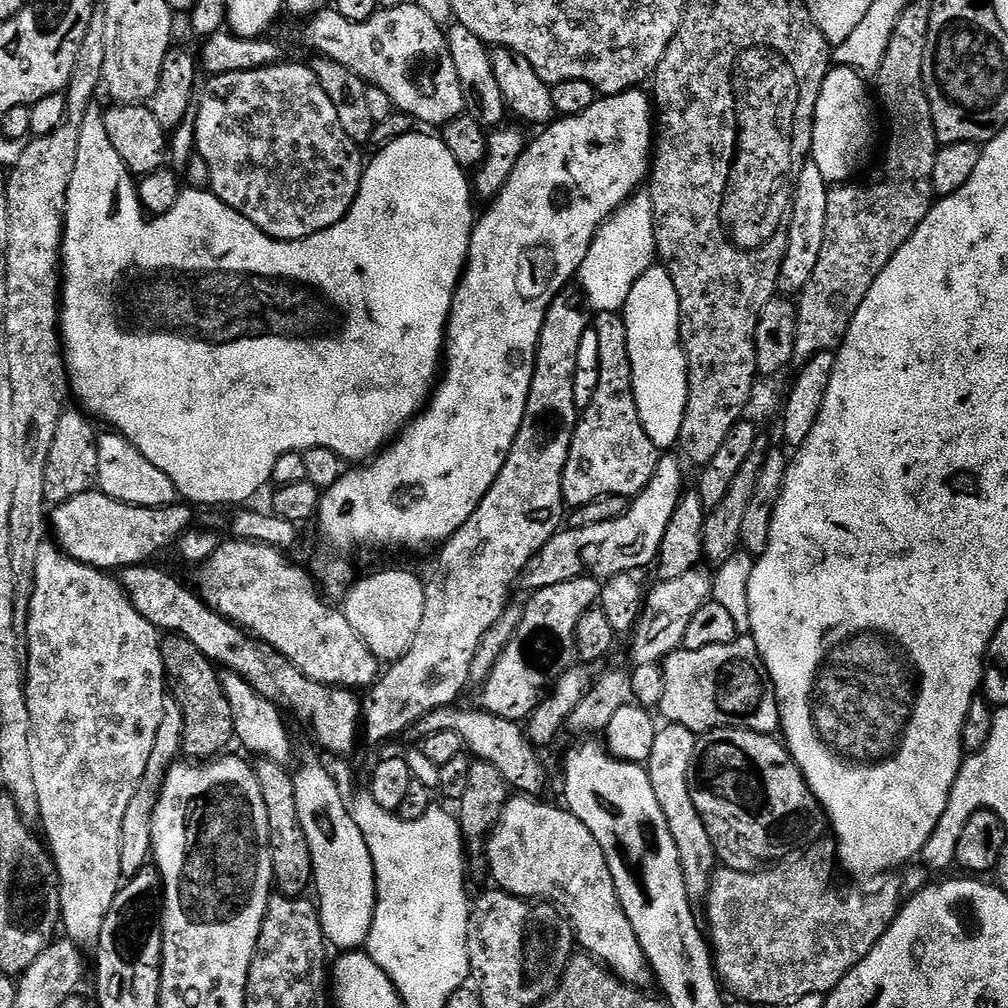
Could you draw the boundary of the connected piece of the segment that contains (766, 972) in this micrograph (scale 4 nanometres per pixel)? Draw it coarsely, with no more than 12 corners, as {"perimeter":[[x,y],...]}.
{"perimeter":[[838,845],[706,897],[717,977],[753,1006],[831,992],[900,913],[895,871],[843,892]]}

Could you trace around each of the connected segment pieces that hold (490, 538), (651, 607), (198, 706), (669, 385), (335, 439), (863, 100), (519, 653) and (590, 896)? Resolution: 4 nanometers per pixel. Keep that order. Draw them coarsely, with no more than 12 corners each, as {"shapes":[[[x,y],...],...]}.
{"shapes":[[[586,296],[546,310],[526,414],[444,541],[410,650],[362,700],[392,740],[453,705],[561,531]],[[700,566],[647,589],[630,636],[636,664],[660,664],[683,645],[712,599]],[[181,634],[160,649],[183,708],[184,752],[221,755],[236,734],[221,669]],[[667,267],[634,282],[622,315],[640,421],[675,449],[688,355]],[[88,107],[71,391],[240,504],[434,391],[472,241],[439,135],[280,240],[146,215]],[[832,66],[818,94],[810,160],[832,186],[872,144],[874,96]],[[585,574],[533,591],[479,707],[527,721],[577,667]],[[516,794],[486,841],[495,887],[551,898],[625,981],[654,972],[602,846]]]}

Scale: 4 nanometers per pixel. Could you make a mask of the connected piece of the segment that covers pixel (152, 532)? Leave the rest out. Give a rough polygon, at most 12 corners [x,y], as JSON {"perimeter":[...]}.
{"perimeter":[[101,490],[50,512],[74,560],[118,570],[193,527],[187,503],[144,508]]}

